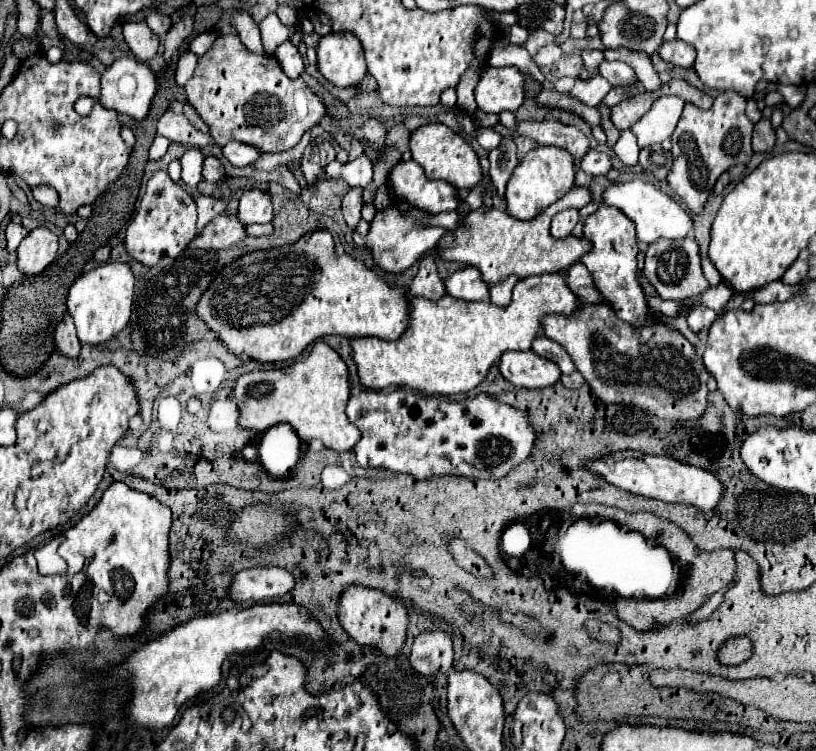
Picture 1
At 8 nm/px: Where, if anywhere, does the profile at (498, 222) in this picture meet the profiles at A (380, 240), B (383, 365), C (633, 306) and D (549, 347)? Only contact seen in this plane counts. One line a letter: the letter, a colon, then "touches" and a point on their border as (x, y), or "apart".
A: touches (441, 240)
B: touches (539, 275)
C: touches (589, 250)
D: apart

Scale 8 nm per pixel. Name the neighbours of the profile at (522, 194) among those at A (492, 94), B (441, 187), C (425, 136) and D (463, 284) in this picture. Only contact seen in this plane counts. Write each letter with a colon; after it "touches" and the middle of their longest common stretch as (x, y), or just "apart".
A: apart
B: apart
C: apart
D: apart

